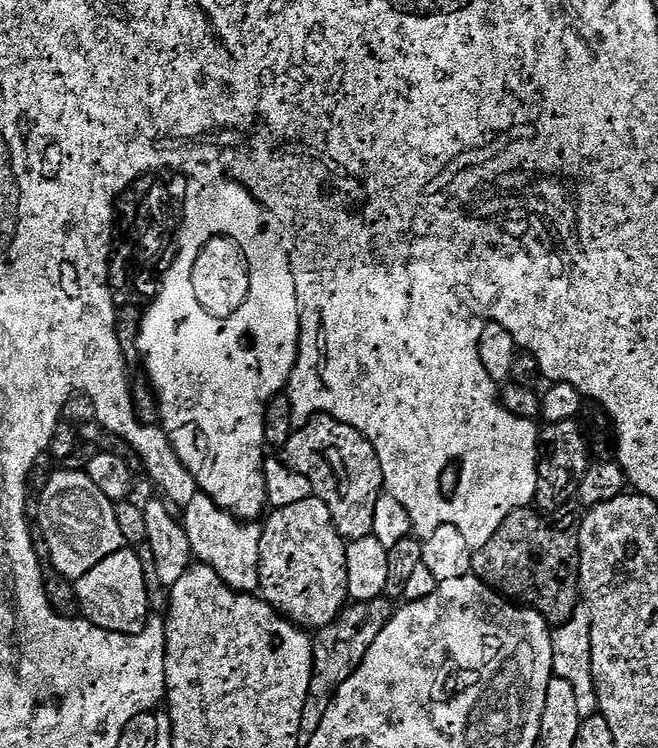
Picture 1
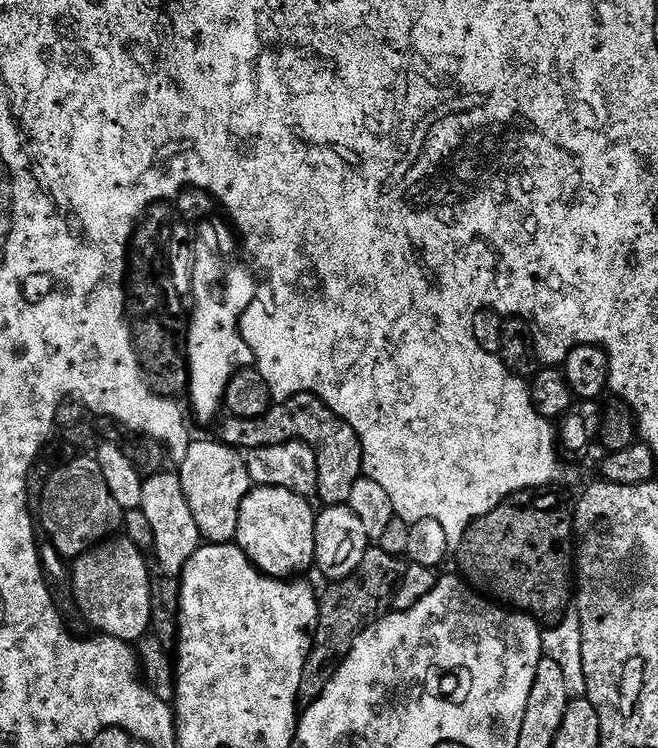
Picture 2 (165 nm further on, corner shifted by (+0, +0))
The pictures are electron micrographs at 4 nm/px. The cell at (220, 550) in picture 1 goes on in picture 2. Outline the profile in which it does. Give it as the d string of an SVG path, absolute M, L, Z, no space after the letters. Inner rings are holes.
M196 438L190 450L186 450L186 458L178 465L178 475L201 537L209 544L233 543L238 530L240 507L246 494L254 487L248 473L247 459L237 449L216 438Z

